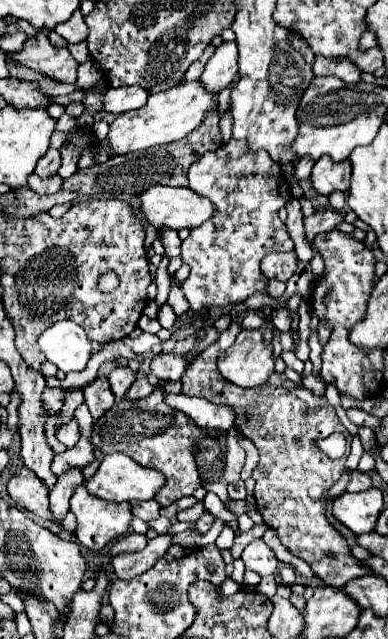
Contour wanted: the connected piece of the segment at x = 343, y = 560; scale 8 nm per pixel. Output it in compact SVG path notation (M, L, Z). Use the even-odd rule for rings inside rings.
M233 322L217 342L213 342L193 360L181 378L183 394L201 396L213 404L229 404L235 408L235 428L259 450L259 464L253 470L253 478L257 482L257 510L277 532L281 544L291 554L303 558L327 586L343 588L351 578L371 574L371 570L367 570L367 566L363 566L363 562L351 554L347 540L331 526L325 516L327 492L345 470L352 436L339 422L335 410L325 398L315 396L307 388L295 386L285 374L273 374L259 388L239 388L221 378L219 370L213 366L217 366L217 358L231 346L239 330L241 328ZM333 432L341 432L347 438L347 452L339 460L331 460L325 452L313 446L313 440L327 438ZM293 438L299 438L299 444L295 444Z

